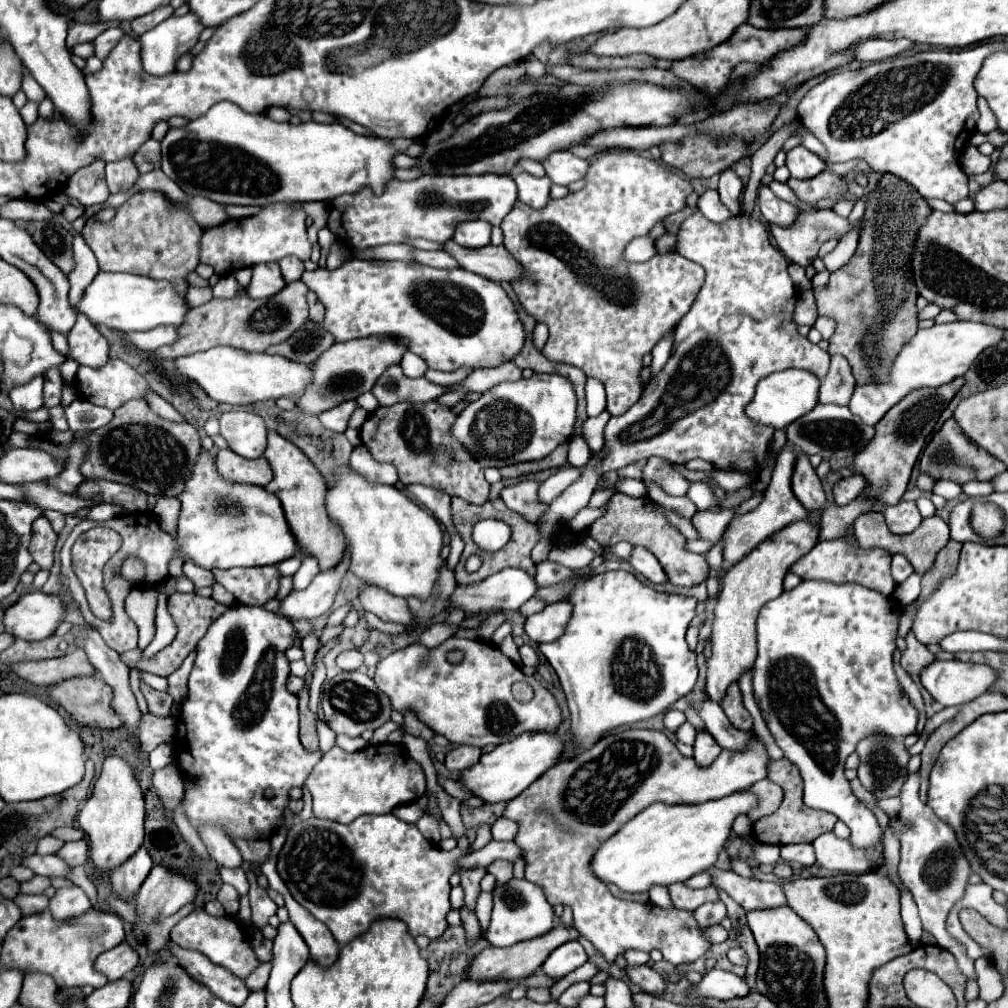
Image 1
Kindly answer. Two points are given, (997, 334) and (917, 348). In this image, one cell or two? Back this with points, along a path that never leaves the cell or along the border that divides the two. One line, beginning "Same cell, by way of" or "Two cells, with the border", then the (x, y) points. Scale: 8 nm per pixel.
Same cell, by way of (940, 350)

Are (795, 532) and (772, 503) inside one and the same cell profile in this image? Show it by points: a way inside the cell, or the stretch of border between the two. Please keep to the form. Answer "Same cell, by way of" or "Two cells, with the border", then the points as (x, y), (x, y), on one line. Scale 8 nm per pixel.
Two cells, with the border (756, 547), (756, 545), (759, 545), (770, 535), (777, 533), (780, 529), (784, 529), (786, 525), (800, 519), (805, 519), (807, 517), (807, 510)

